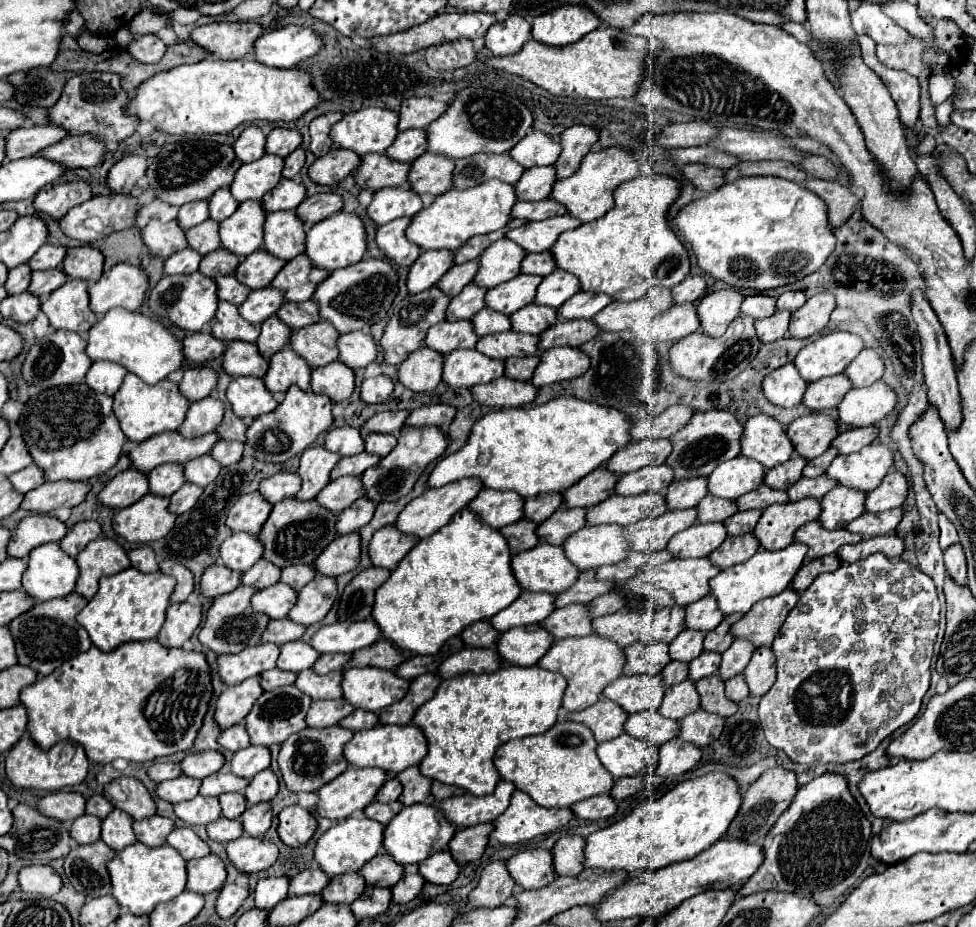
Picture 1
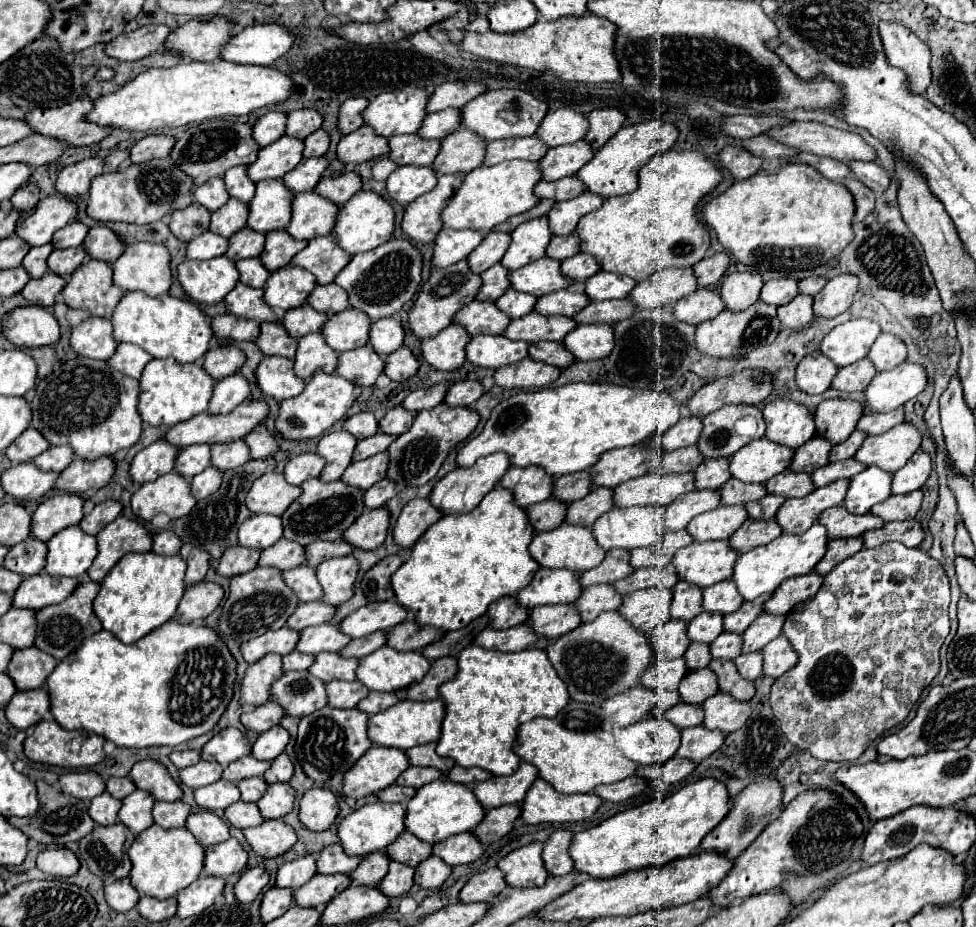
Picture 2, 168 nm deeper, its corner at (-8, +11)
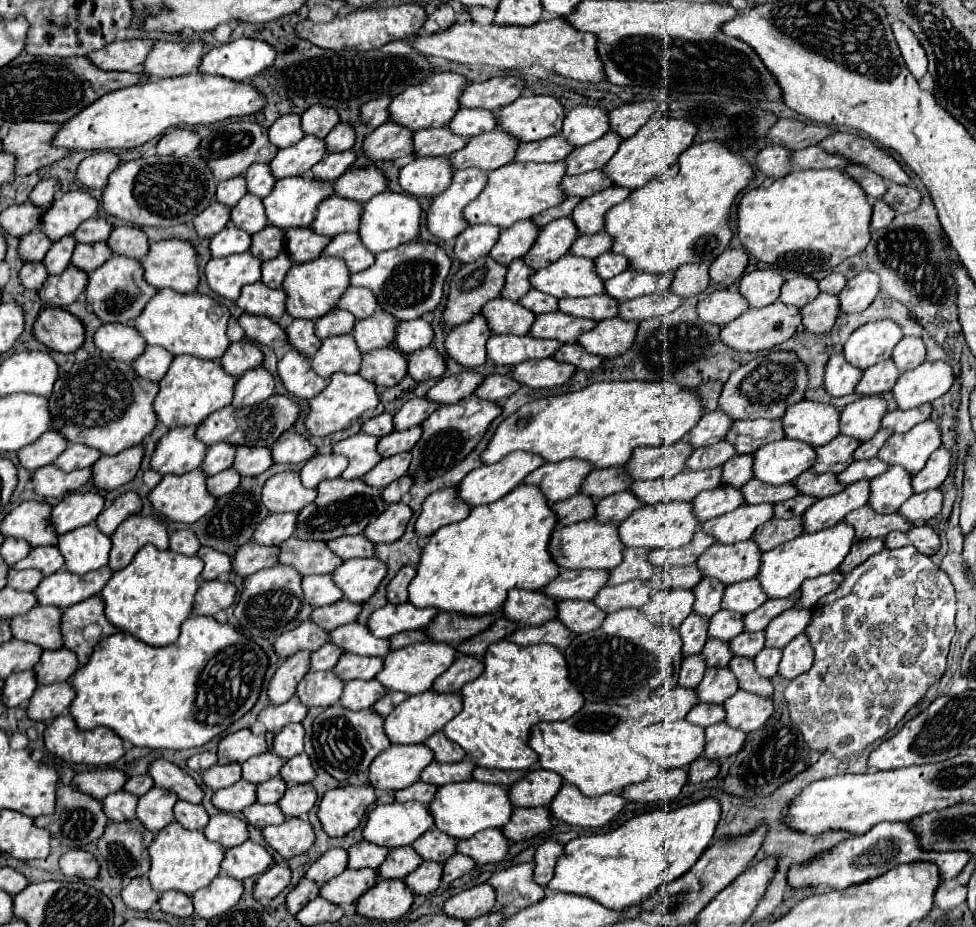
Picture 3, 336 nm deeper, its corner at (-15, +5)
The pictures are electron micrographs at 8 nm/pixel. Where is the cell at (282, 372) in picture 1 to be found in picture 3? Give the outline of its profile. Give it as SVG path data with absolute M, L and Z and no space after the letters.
M351 335L327 337L323 339L319 351L311 359L311 367L323 379L329 379L333 373L357 373L361 365L361 353L357 351Z

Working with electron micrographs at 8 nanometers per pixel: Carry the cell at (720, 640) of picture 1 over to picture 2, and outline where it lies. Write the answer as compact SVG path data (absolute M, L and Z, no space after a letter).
M760 595L754 601L746 601L738 611L724 615L724 631L744 633L750 627L750 623L762 613L762 607L770 597L772 595Z

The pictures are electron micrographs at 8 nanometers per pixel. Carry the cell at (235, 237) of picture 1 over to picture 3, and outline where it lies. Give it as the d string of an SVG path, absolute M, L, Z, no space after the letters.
M305 177L279 179L271 195L263 199L267 221L269 225L281 229L309 227L309 223L315 219L317 205L329 195L333 195L333 189L327 183L315 179Z

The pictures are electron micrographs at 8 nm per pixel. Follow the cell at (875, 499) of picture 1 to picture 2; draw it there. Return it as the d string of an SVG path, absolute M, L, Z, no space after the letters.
M918 449L910 457L910 461L894 475L892 493L898 495L898 493L908 493L908 491L920 489L926 483L926 479L930 477L930 471L932 471L930 455L924 453L922 449Z

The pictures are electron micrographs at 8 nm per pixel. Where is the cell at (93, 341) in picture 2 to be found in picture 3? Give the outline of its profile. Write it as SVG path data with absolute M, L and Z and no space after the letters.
M103 323L97 329L93 343L99 351L127 363L131 363L145 351L143 337L135 331L135 327L121 323Z

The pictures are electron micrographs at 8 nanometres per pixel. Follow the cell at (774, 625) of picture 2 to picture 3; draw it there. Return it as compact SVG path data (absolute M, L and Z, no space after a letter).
M791 609L777 615L765 629L765 647L783 649L793 637L803 633L811 619L809 609Z

